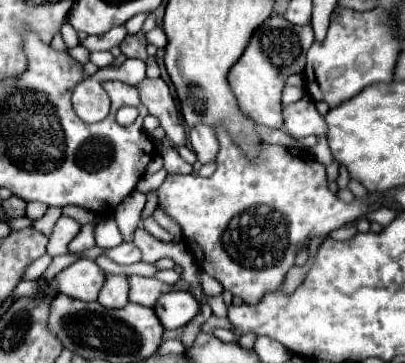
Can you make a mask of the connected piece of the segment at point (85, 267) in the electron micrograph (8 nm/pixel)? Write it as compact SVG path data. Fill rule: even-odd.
M79 260L57 274L59 292L83 302L95 302L107 274L93 260Z

